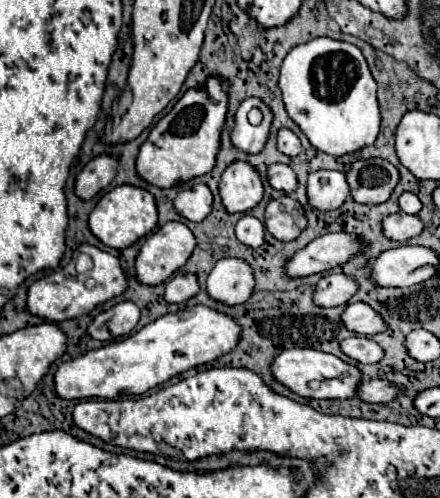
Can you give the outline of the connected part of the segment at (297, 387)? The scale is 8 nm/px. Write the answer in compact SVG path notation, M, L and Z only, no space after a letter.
M288 349L282 351L272 363L272 375L302 397L314 399L352 399L362 385L362 371L356 365L342 361L336 355L314 349Z

